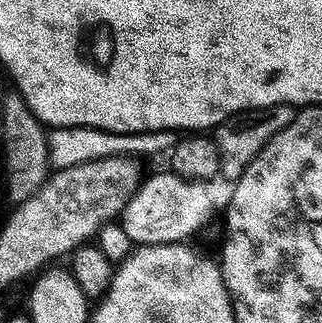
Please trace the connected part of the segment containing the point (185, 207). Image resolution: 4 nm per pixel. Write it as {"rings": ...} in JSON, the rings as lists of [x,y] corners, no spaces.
{"rings":[[[171,173],[141,182],[122,216],[126,236],[136,247],[187,244],[216,215],[216,203],[208,190],[209,184],[194,183]]]}

